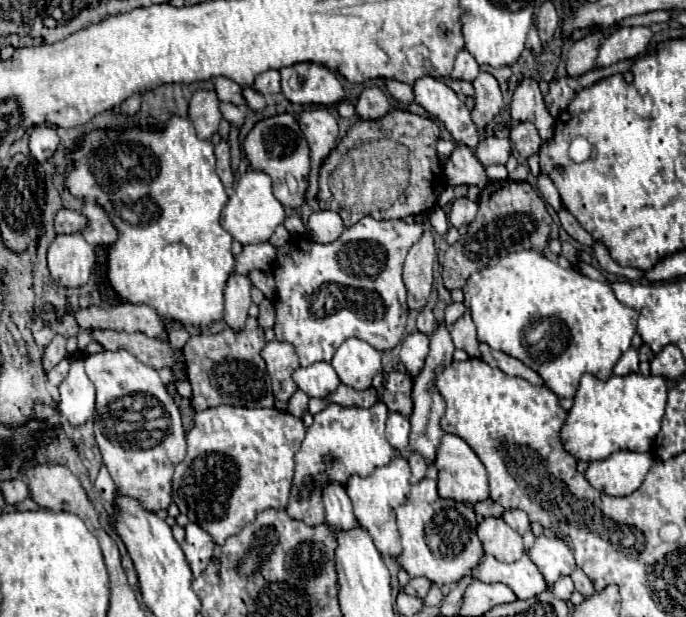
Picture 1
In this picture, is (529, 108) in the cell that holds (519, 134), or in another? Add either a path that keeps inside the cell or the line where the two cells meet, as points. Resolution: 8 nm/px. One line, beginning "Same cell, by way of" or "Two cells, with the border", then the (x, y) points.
Two cells, with the border (512, 123), (534, 123), (534, 125), (536, 125), (536, 127), (538, 128), (540, 137), (542, 137), (542, 139), (545, 142)

